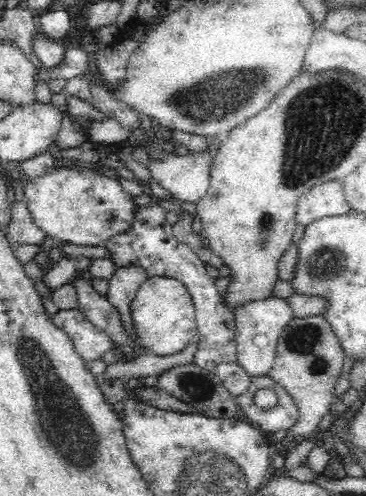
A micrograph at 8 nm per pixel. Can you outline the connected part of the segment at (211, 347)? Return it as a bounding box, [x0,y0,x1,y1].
[103,202,251,398]

